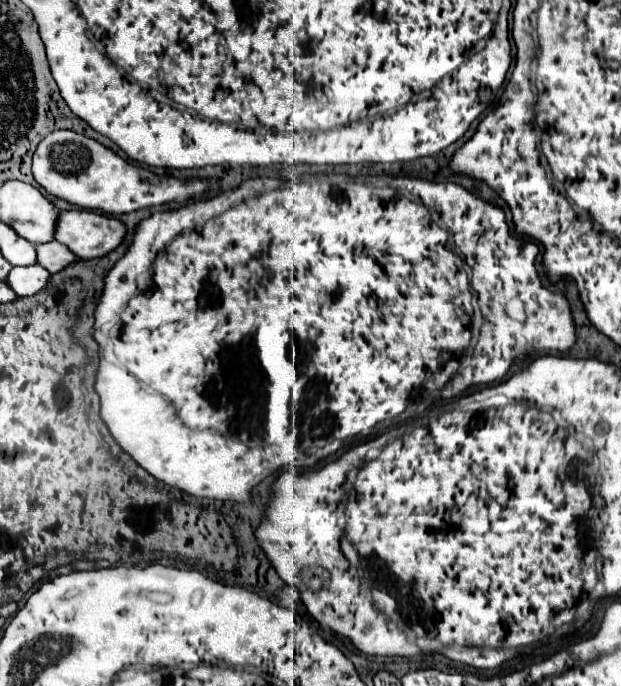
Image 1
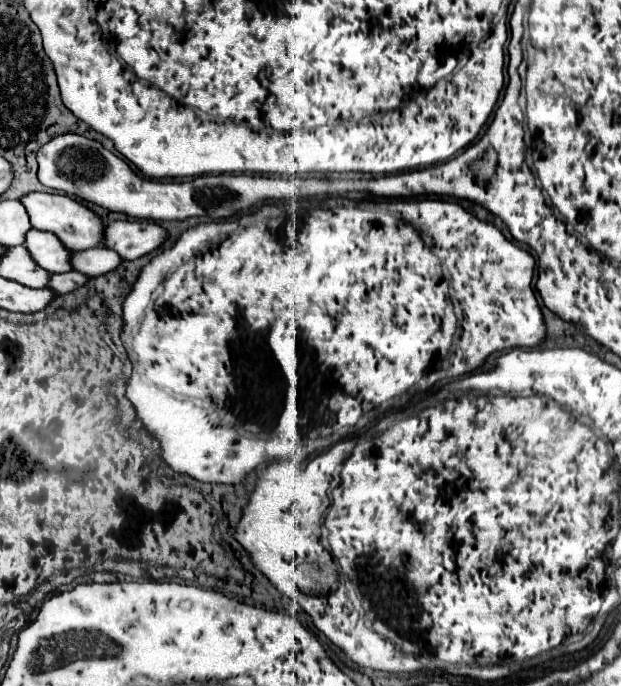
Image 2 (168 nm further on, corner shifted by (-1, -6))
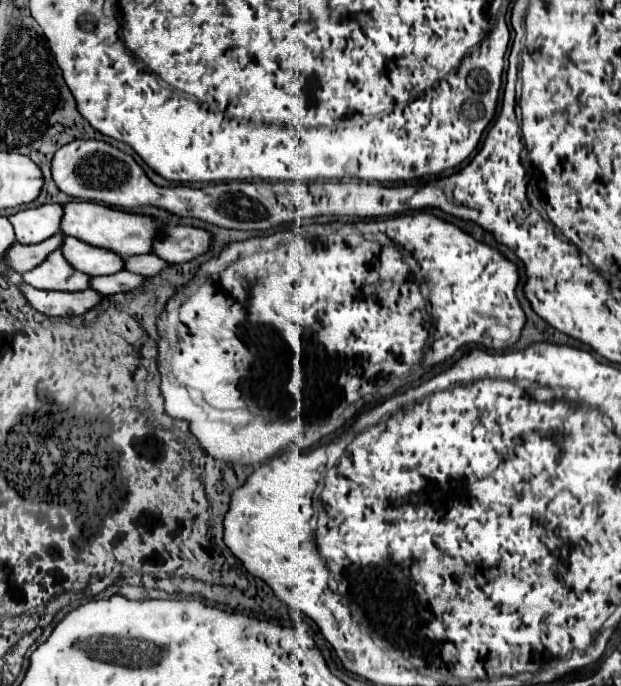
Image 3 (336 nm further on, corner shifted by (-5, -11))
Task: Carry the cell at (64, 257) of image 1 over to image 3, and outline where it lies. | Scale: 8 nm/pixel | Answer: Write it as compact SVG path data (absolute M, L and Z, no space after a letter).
M134 255L134 257L126 257L126 271L134 271L140 275L158 275L158 271L164 271L166 267L170 267L168 263L164 263L164 259L158 259L156 255Z

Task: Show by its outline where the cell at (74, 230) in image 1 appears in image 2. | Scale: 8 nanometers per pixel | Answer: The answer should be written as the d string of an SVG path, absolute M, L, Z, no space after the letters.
M118 220L104 226L102 246L116 250L124 260L136 260L156 250L166 238L166 232L148 220Z

